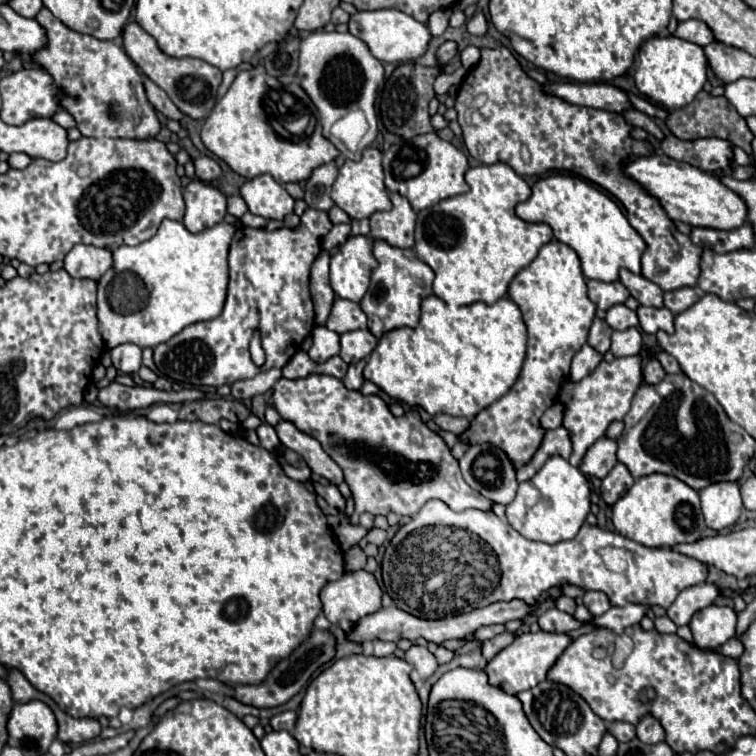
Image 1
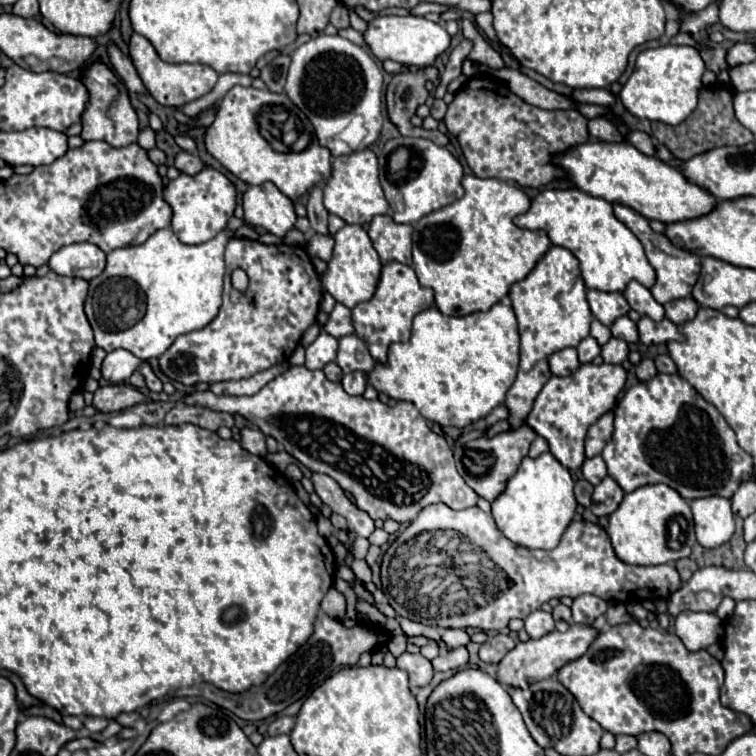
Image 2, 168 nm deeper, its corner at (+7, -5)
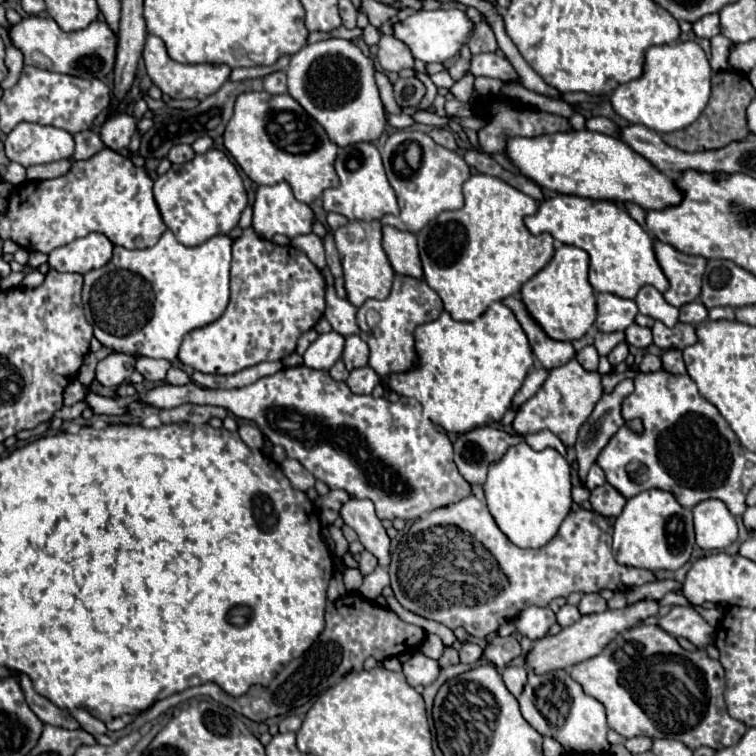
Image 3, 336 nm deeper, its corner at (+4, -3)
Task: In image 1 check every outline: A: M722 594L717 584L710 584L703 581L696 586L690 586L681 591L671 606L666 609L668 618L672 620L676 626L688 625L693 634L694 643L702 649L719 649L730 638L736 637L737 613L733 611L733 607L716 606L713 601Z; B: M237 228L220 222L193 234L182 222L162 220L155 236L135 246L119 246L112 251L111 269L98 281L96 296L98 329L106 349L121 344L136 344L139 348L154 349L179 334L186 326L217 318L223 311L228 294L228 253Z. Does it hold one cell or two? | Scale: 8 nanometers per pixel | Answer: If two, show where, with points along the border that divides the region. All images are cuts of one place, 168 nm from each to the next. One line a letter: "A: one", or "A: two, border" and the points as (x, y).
A: two, border (712, 604), (699, 609), (687, 622), (688, 624)
B: one

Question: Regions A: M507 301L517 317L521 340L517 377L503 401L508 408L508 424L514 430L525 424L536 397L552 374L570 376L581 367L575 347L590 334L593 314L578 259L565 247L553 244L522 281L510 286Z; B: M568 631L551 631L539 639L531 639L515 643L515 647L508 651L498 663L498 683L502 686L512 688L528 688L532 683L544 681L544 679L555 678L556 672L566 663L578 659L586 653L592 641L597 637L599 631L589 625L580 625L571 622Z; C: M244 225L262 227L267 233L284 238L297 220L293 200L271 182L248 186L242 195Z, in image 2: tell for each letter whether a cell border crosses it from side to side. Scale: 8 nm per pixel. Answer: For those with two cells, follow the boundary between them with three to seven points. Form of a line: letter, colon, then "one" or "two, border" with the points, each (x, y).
A: two, border (574, 347), (568, 346), (556, 350), (547, 359), (549, 369), (553, 373)
B: one
C: one

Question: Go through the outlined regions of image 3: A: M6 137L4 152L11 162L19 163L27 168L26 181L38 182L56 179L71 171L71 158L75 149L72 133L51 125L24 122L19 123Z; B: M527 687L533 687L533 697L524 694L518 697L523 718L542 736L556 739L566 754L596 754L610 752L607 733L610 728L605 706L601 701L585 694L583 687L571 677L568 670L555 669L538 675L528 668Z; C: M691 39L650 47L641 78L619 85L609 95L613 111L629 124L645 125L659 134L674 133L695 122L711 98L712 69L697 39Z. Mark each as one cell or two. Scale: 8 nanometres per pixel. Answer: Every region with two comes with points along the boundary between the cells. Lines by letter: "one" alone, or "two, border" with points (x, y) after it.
A: two, border (70, 159), (64, 158), (53, 162), (34, 164), (27, 168)
B: one
C: one

